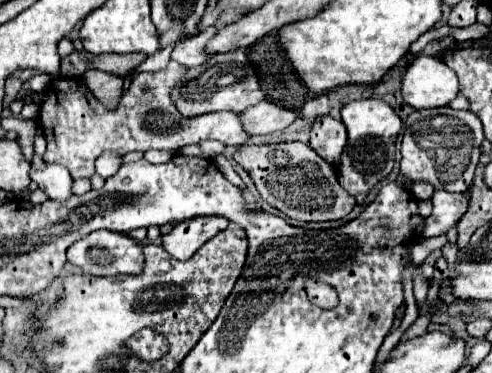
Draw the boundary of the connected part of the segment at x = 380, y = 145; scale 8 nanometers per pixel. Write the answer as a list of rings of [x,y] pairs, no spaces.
[[[379,98],[347,102],[341,108],[341,120],[349,132],[349,140],[341,156],[341,168],[337,170],[337,178],[339,184],[357,200],[357,204],[363,204],[367,192],[391,172],[395,162],[395,142],[403,124],[395,110]]]

